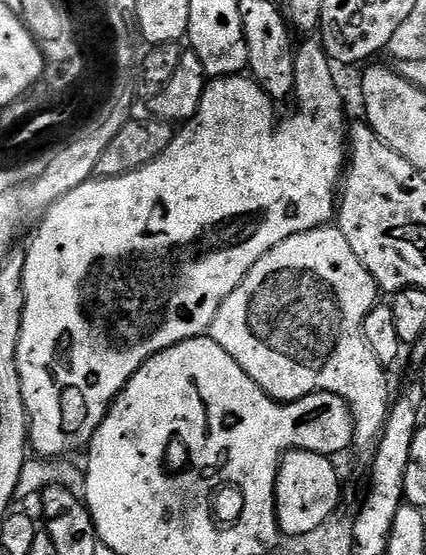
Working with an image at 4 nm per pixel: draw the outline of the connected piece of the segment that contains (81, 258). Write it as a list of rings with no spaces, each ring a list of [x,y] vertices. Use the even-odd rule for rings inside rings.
[[[320,39],[310,40],[313,41],[309,44],[309,56],[298,55],[293,61],[293,90],[295,101],[297,100],[297,113],[287,117],[278,128],[273,121],[274,101],[257,85],[256,80],[245,74],[230,74],[210,79],[199,102],[199,110],[191,120],[184,121],[183,127],[174,135],[171,146],[167,146],[163,154],[159,154],[147,166],[131,174],[106,180],[94,178],[83,182],[83,186],[75,186],[75,190],[59,198],[59,202],[51,205],[48,212],[41,217],[36,225],[38,228],[33,241],[25,248],[25,269],[21,272],[25,305],[17,339],[17,370],[25,412],[29,416],[29,442],[32,451],[37,451],[41,458],[61,458],[66,454],[73,454],[69,452],[83,447],[84,444],[86,447],[100,429],[118,394],[132,381],[143,362],[154,359],[171,346],[206,335],[212,329],[215,314],[219,314],[219,306],[223,306],[227,294],[231,294],[231,290],[235,290],[235,286],[243,282],[251,266],[255,266],[255,262],[259,262],[263,254],[267,254],[275,246],[279,246],[279,242],[295,234],[324,228],[334,219],[339,203],[339,185],[347,167],[345,100],[337,89],[337,80],[333,77],[334,65],[321,47]]]

